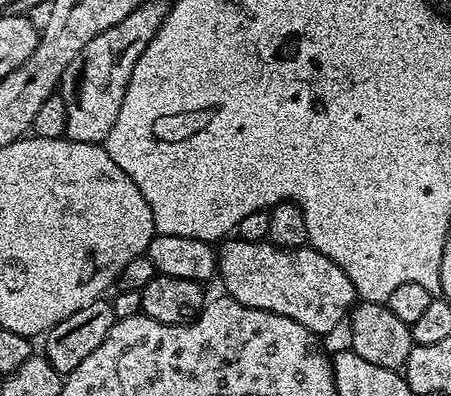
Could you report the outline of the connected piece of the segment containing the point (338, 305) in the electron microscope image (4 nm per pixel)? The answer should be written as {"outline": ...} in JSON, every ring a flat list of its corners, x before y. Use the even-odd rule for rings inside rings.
{"outline":[[228,238,219,245,218,255,216,258,216,267,218,269,218,280,224,283,223,291,232,299,242,302,242,306,250,306,254,310,266,310,274,314,282,314,286,318,294,318,294,322,298,322,302,326,306,326,306,330,323,334,323,332,332,332,336,327,343,325,347,321,354,305,357,303,358,297,354,286,350,282,350,278,346,278,346,274,334,262,330,262,330,258,326,258,326,254,322,254,318,250,314,250,311,246,303,248,279,248,273,244,260,240,232,240,236,238]]}

